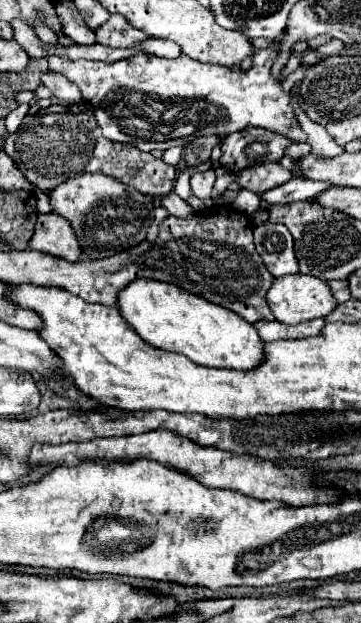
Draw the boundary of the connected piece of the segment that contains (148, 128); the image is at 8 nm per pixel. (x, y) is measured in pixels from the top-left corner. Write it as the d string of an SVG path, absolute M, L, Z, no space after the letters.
M280 37L278 41L270 41L266 49L254 53L252 67L246 73L240 69L200 63L184 53L176 59L138 53L114 63L88 59L70 61L62 55L48 53L46 61L50 73L64 75L82 91L82 97L94 105L96 121L106 139L130 143L140 151L166 151L174 145L184 147L188 141L202 135L226 137L248 125L264 127L302 143L306 141L306 135L290 107L288 93L282 91L280 83L270 75L276 49L280 49Z

